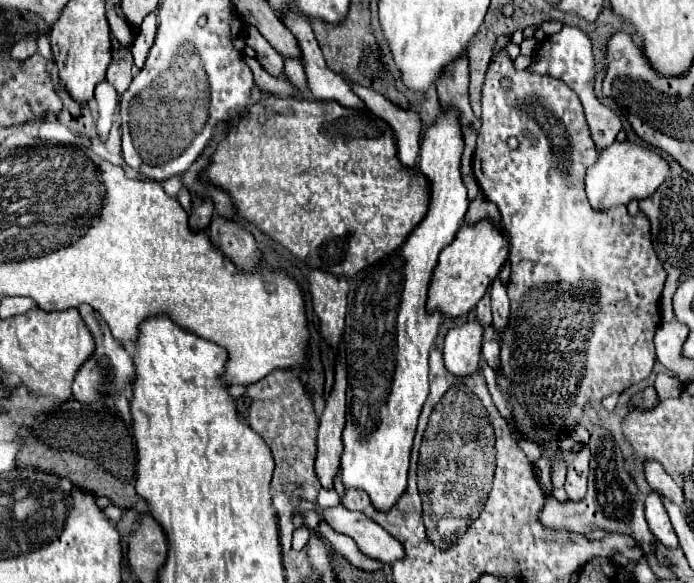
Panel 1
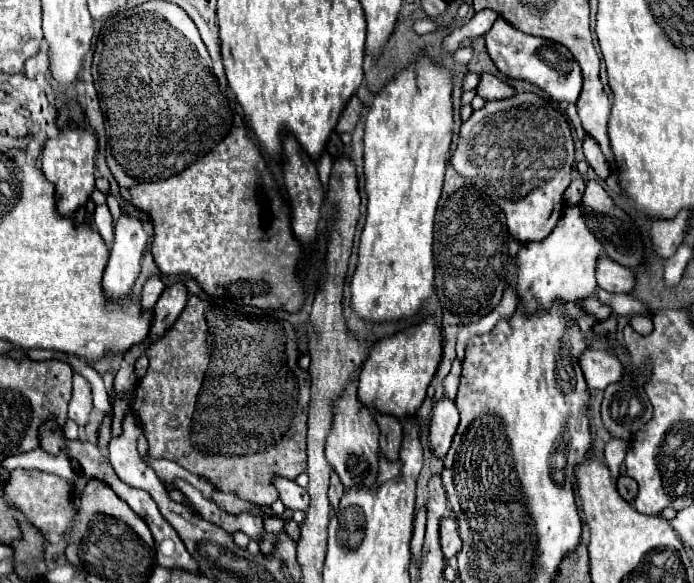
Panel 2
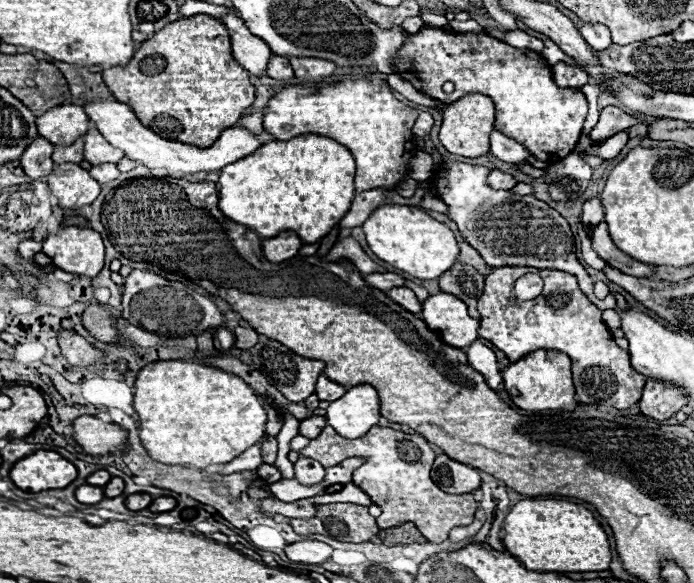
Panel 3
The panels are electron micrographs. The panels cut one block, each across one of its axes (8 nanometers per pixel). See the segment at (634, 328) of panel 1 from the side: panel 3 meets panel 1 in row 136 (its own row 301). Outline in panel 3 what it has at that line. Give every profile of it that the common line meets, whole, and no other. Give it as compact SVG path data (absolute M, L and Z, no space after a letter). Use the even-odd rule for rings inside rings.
M532 266L494 268L494 272L486 276L486 288L484 288L482 296L478 298L478 312L480 312L478 334L482 338L490 340L498 350L502 350L508 356L510 362L516 362L524 354L530 354L532 350L540 350L540 348L566 352L572 360L574 388L576 388L576 396L582 404L604 404L604 406L614 406L618 410L626 410L642 398L646 376L636 372L630 366L630 354L616 346L612 332L608 330L608 326L602 320L602 310L598 310L598 306L594 306L586 298L586 294L578 288L578 282L572 274L562 272L562 270L540 270L540 268L532 268ZM528 272L540 274L544 278L544 290L534 300L528 300L528 302L518 300L516 304L512 304L510 296L512 296L512 290L514 290L514 282Z

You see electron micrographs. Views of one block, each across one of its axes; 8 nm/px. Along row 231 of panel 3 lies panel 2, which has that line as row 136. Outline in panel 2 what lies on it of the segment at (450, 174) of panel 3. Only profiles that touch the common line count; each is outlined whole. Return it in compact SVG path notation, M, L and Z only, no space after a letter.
M516 94L506 100L486 102L484 108L474 110L462 124L458 148L450 158L450 166L476 188L486 192L494 204L502 208L508 222L508 232L518 242L544 240L562 216L564 190L570 186L570 168L574 162L574 144L564 112L550 100L536 94Z

